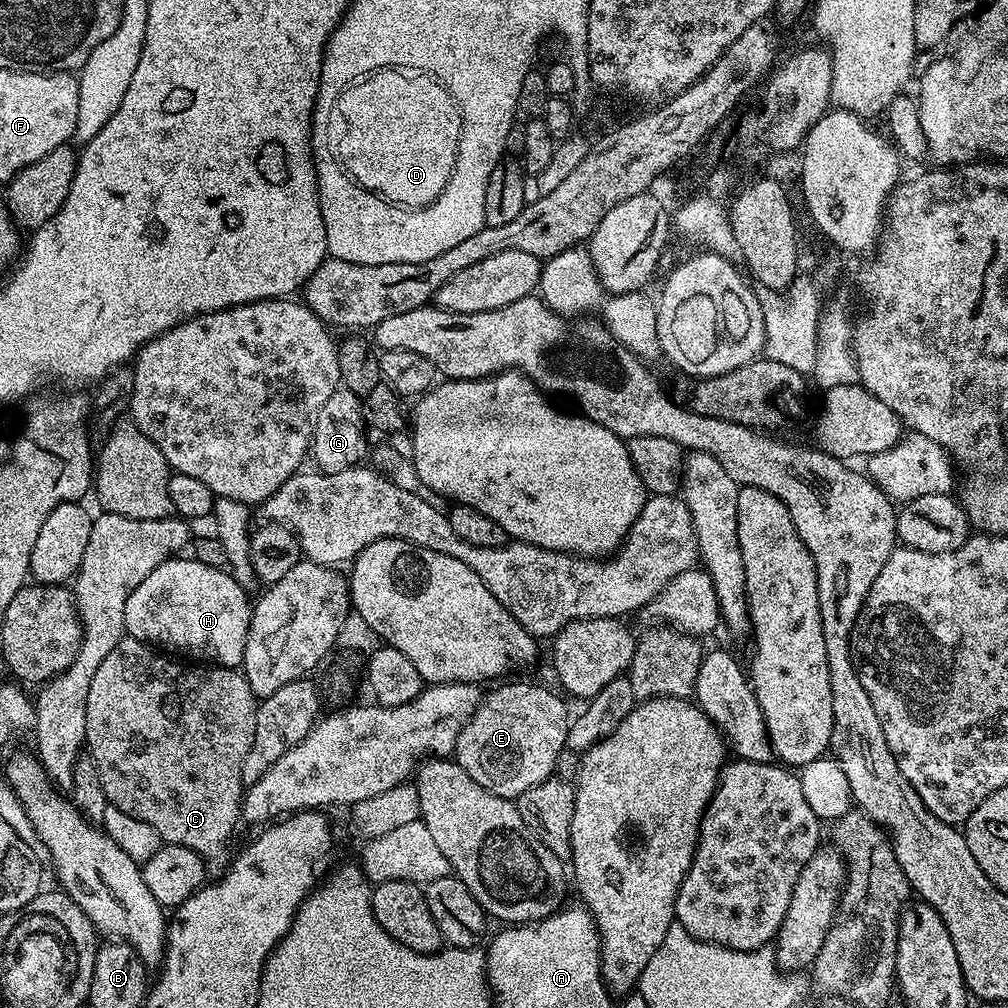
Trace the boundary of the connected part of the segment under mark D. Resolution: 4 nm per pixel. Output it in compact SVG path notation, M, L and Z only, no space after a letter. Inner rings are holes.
M381 68L380 71L371 73L354 84L349 85L351 92L348 92L343 100L340 100L338 107L339 121L344 124L344 129L348 131L347 136L339 139L339 149L334 154L339 160L341 168L352 177L356 183L367 188L369 192L375 192L377 196L387 200L390 204L395 204L401 208L424 208L428 204L433 204L442 194L442 190L446 190L446 182L450 182L452 171L456 165L458 158L458 146L460 145L460 135L462 134L462 126L464 121L460 118L460 107L457 106L456 100L449 92L444 89L444 85L434 76L428 75L427 72L418 72L415 68ZM378 148L378 168L374 168L374 172L366 172L366 168L370 170L370 150Z

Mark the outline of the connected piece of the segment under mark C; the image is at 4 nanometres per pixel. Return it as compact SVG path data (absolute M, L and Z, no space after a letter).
M125 634L120 639L118 646L114 646L114 650L106 654L102 666L98 666L90 682L90 694L86 694L84 742L100 771L102 790L106 794L109 805L154 826L154 830L158 830L163 843L186 846L194 850L206 865L207 875L209 872L209 877L219 878L224 875L230 863L230 856L224 853L224 843L231 838L232 831L236 828L236 820L238 824L242 816L242 801L246 791L246 786L242 782L242 762L246 762L246 754L250 754L250 746L254 746L254 722L258 697L250 690L250 682L246 682L243 671L219 666L201 666L196 662L179 664L168 656L171 655L157 650L153 645L144 643L143 640L136 640L130 635Z

